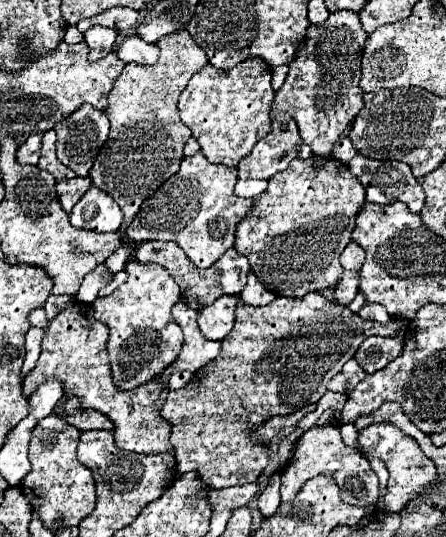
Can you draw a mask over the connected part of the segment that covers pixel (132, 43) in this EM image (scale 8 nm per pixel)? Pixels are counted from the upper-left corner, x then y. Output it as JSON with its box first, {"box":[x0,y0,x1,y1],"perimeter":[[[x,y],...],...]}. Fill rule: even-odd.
{"box":[116,35,160,65],"perimeter":[[[130,35],[120,43],[116,53],[124,63],[134,61],[134,63],[140,63],[140,65],[154,65],[158,61],[160,51],[158,51],[156,45],[146,43],[142,37]]]}

